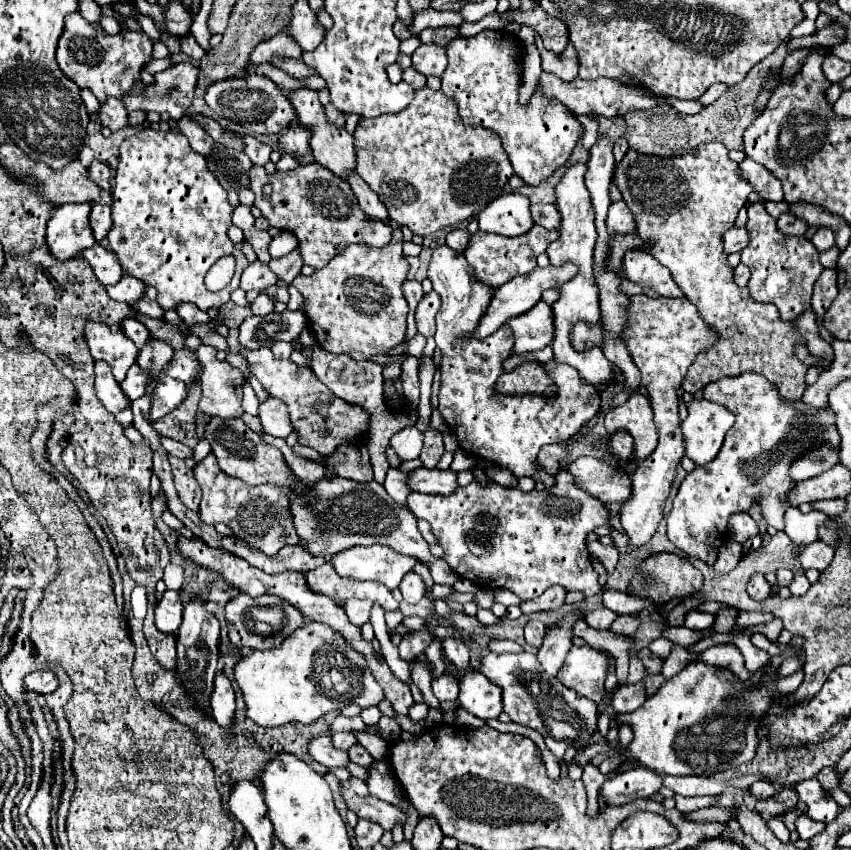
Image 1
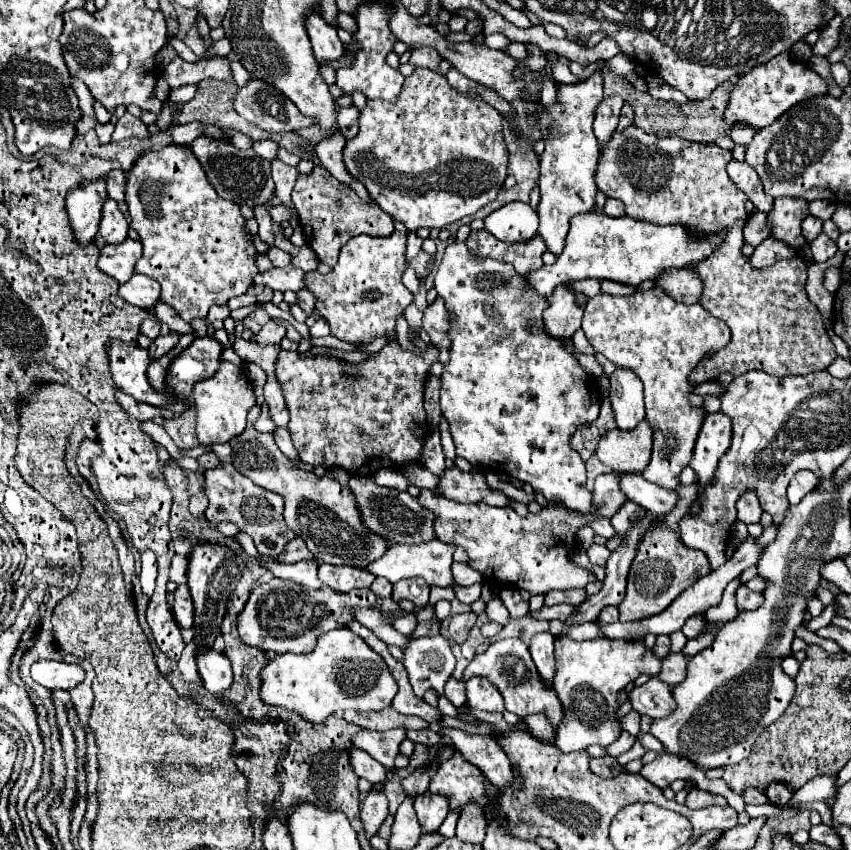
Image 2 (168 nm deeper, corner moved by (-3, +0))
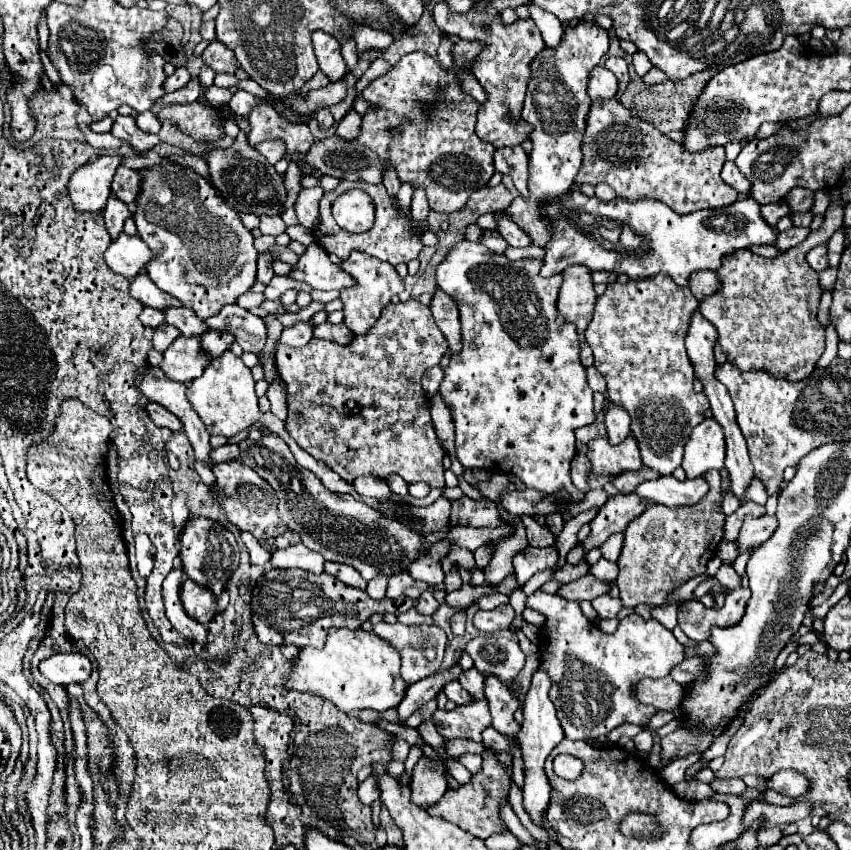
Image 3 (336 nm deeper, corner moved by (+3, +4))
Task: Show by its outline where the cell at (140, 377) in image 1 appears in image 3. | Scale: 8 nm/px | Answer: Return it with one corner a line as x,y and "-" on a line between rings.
178,336
170,348
164,352
164,360
160,368
164,370
166,378
174,382
192,382
202,374
202,370
208,366
208,358
200,352
200,338
186,338

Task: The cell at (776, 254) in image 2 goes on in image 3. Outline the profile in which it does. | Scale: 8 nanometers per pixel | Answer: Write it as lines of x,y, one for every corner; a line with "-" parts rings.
790,228
790,230
786,230
786,232
778,232
778,238
774,240
772,246
776,246
778,250
794,248
794,246
800,244
808,234
810,234
810,228

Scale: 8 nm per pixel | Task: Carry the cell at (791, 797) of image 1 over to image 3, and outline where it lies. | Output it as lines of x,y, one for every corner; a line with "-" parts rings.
714,778
710,786
716,792
722,792
722,794
742,794
742,788
746,788
746,784
740,778
734,778
734,780
718,780
718,778

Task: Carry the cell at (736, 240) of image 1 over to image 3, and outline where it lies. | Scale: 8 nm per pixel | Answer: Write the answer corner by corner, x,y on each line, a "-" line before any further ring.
780,200
780,202
772,202
772,204
766,204
766,206
760,206
760,214
762,214
762,218
766,220
768,226
776,226
776,222
780,218
788,216
790,210
788,210
786,202

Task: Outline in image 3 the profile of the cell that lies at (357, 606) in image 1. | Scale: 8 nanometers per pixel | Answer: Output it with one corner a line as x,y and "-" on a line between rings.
378,574
376,578
372,578
368,582
368,588
366,588
368,596
372,596
372,598
384,598
386,596
386,584
388,584
388,578
384,574

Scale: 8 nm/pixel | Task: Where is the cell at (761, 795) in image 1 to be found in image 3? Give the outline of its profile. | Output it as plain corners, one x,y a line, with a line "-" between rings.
780,770
776,772
770,780
768,780
770,788
780,792
782,796
790,796
790,798
796,798
796,796
802,796
806,790
808,790
808,780
794,772
794,770

